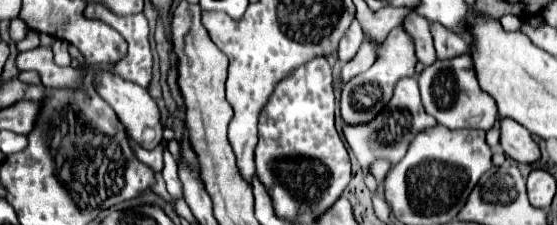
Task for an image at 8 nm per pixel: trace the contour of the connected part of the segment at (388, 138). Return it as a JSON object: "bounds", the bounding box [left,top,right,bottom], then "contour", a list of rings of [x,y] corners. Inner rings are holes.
{"bounds":[343,78,437,170],"contour":[[[401,78],[395,86],[391,102],[375,116],[375,120],[359,124],[359,126],[343,124],[343,134],[349,142],[355,158],[359,160],[361,168],[369,170],[371,162],[375,162],[379,158],[389,160],[391,166],[395,166],[395,162],[399,162],[403,158],[403,154],[407,152],[407,146],[413,142],[415,134],[419,134],[419,130],[427,130],[435,124],[437,124],[437,120],[433,116],[429,116],[421,106],[417,80],[415,78]]]}

